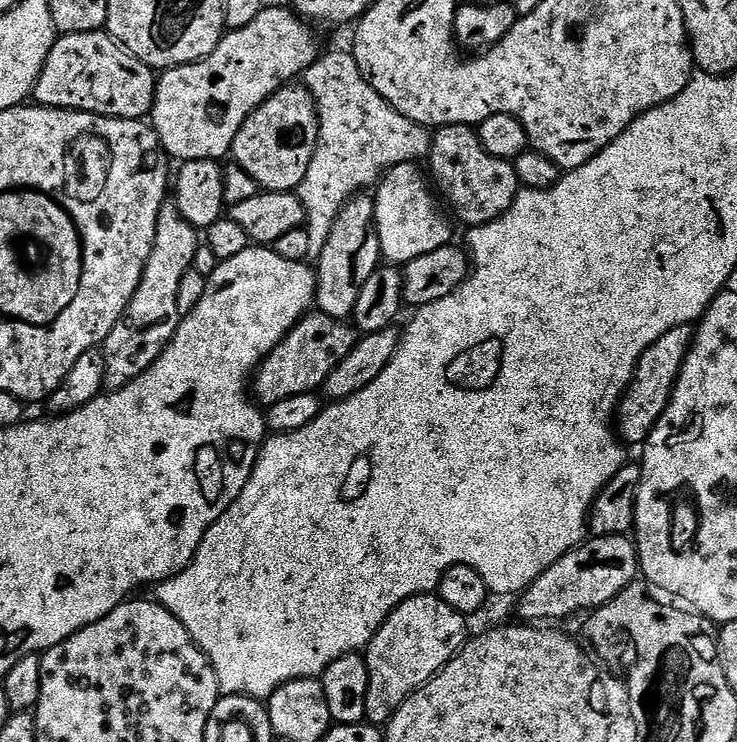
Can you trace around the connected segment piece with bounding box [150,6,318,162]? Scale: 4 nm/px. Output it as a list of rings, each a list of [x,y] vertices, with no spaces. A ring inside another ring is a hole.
[[[265,6],[258,14],[258,18],[254,18],[254,22],[250,22],[250,26],[231,29],[231,31],[225,35],[224,39],[220,41],[220,45],[204,60],[196,60],[192,64],[183,64],[177,68],[161,71],[156,82],[156,97],[152,103],[150,124],[151,127],[156,129],[156,137],[160,139],[160,146],[164,149],[165,153],[176,162],[183,162],[185,160],[223,161],[223,156],[227,157],[229,153],[231,153],[234,138],[238,134],[238,130],[246,122],[248,115],[258,106],[262,106],[262,102],[266,102],[266,98],[273,96],[279,88],[285,87],[289,82],[295,81],[292,80],[295,76],[297,79],[297,77],[315,62],[318,49],[316,49],[316,36],[311,30],[313,31],[301,17],[296,15],[291,7],[272,8],[272,6]]]

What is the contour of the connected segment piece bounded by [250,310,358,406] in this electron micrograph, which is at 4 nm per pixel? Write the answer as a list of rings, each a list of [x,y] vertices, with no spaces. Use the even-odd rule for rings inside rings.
[[[319,310],[309,311],[286,333],[282,342],[274,346],[272,353],[256,369],[250,384],[255,399],[267,406],[282,402],[282,398],[287,396],[316,392],[326,382],[330,370],[334,370],[334,366],[338,366],[338,362],[342,362],[342,358],[346,358],[350,350],[354,350],[357,339],[357,329],[351,323],[328,317]]]

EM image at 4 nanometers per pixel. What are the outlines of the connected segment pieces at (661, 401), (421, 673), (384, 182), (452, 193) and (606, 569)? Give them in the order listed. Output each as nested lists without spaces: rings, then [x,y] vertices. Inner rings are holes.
[[[691,327],[675,328],[667,332],[654,346],[650,346],[642,354],[636,364],[636,372],[632,375],[632,383],[624,393],[624,399],[618,409],[618,436],[625,445],[643,445],[654,426],[662,418],[666,406],[672,397],[672,389],[688,357],[688,349],[692,347],[694,332]]]
[[[436,594],[411,596],[409,600],[398,605],[382,622],[382,626],[376,631],[374,638],[363,653],[370,674],[370,686],[366,690],[365,721],[377,726],[387,725],[393,714],[415,692],[430,683],[435,676],[440,675],[440,671],[456,657],[457,652],[464,647],[469,639],[468,624],[469,621],[464,615],[458,610],[446,606],[446,602],[442,602],[439,595]]]
[[[411,163],[399,164],[388,169],[379,181],[380,189],[374,192],[374,231],[380,243],[380,254],[385,261],[396,266],[409,264],[414,258],[422,258],[422,254],[430,254],[430,250],[449,247],[451,241],[448,240],[452,236],[452,228],[448,225],[449,217],[438,203],[426,176],[424,181],[423,174],[416,167],[415,163]]]
[[[451,124],[445,128],[435,129],[434,135],[430,140],[430,147],[426,153],[426,161],[432,167],[431,179],[436,179],[435,187],[440,187],[439,195],[444,195],[443,203],[450,209],[451,215],[464,223],[468,228],[477,228],[483,224],[492,224],[502,214],[506,214],[506,210],[510,210],[510,206],[516,201],[516,196],[522,191],[522,185],[519,176],[516,173],[516,166],[513,161],[503,160],[502,158],[494,158],[494,154],[486,154],[486,146],[482,146],[480,141],[480,133],[475,127],[466,124]]]
[[[627,535],[598,536],[573,548],[550,570],[546,570],[529,588],[519,593],[520,616],[524,622],[556,622],[575,612],[587,613],[601,608],[615,598],[626,585],[638,576],[638,557],[635,543]]]

